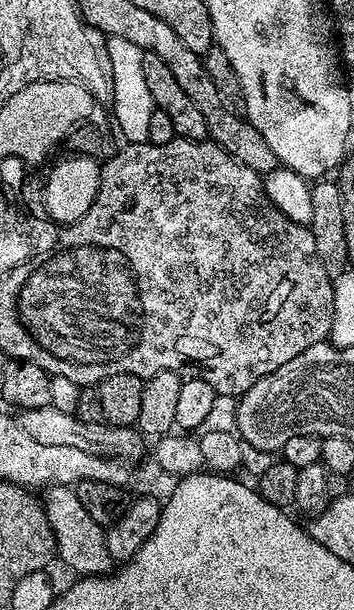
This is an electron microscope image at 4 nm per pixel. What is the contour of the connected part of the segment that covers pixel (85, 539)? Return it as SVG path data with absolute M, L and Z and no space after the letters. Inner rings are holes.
M51 485L45 490L44 504L48 523L54 532L54 548L57 560L63 561L72 572L78 573L82 579L98 579L111 572L112 562L108 555L108 543L106 542L106 530L92 515L84 503L75 495L73 488L68 485Z

